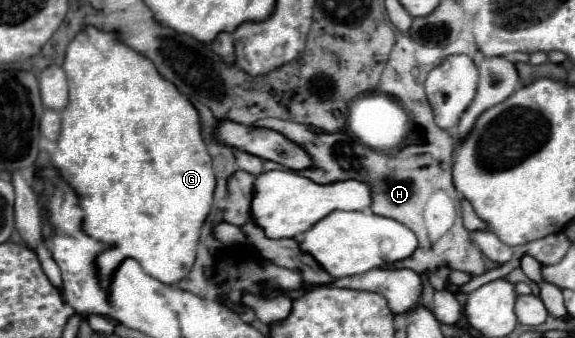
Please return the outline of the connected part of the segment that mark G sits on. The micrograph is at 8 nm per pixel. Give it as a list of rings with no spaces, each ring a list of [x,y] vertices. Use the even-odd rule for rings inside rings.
[[[86,25],[66,47],[66,55],[64,55],[64,65],[62,69],[66,71],[66,77],[68,77],[68,87],[70,87],[70,101],[66,105],[66,109],[62,111],[62,133],[60,133],[60,139],[58,139],[58,149],[52,153],[50,157],[50,163],[62,173],[62,177],[70,183],[70,187],[78,193],[80,197],[80,203],[82,203],[82,209],[84,209],[84,223],[82,223],[82,229],[102,241],[102,243],[110,243],[112,249],[104,251],[100,255],[100,265],[98,265],[98,275],[100,275],[100,283],[102,285],[108,285],[110,277],[112,277],[112,271],[118,267],[118,263],[126,257],[132,257],[136,259],[142,269],[152,275],[154,279],[162,281],[162,283],[178,283],[182,277],[188,275],[188,271],[192,269],[194,265],[194,257],[196,257],[196,247],[198,247],[198,237],[200,237],[200,229],[202,229],[202,223],[206,219],[206,215],[210,213],[210,205],[212,205],[212,193],[214,193],[214,185],[216,185],[216,179],[214,179],[214,171],[212,171],[212,159],[208,155],[208,149],[206,149],[206,143],[202,139],[202,133],[200,133],[200,115],[196,111],[196,107],[176,89],[174,83],[166,81],[156,65],[142,53],[134,51],[132,47],[124,45],[120,41],[120,35],[116,31],[102,31],[102,29],[96,29],[92,25]]]

